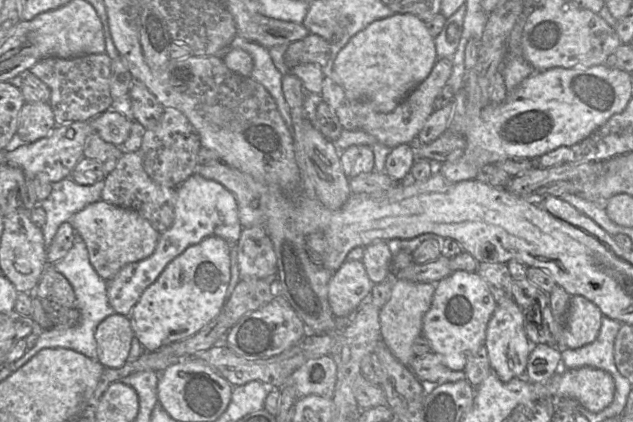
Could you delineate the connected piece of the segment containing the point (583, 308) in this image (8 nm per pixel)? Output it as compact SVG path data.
M572 296L563 324L563 347L577 349L598 336L603 314L599 307L582 296Z

